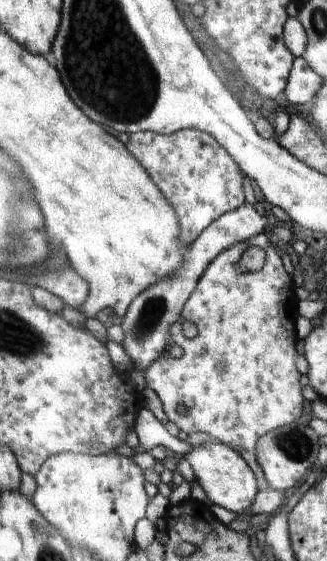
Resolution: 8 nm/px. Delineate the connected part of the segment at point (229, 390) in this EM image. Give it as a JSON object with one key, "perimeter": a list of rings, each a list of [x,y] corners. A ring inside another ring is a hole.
{"perimeter":[[[261,232],[251,239],[231,245],[229,249],[217,254],[217,257],[205,267],[199,277],[193,293],[181,310],[180,320],[169,327],[171,339],[181,349],[183,355],[178,359],[167,353],[155,359],[145,371],[145,380],[157,397],[161,399],[168,421],[175,423],[181,434],[207,433],[212,441],[245,451],[256,451],[258,439],[279,426],[286,426],[297,420],[303,409],[299,371],[295,369],[295,343],[300,335],[295,329],[297,321],[297,294],[293,291],[293,281],[283,269],[281,257],[275,253],[273,245],[267,239],[267,233]],[[247,247],[259,247],[266,253],[266,261],[260,271],[237,271],[234,263],[241,261]],[[189,321],[197,329],[197,335],[187,338],[183,335],[183,324]],[[179,407],[185,411],[181,413]]]}

